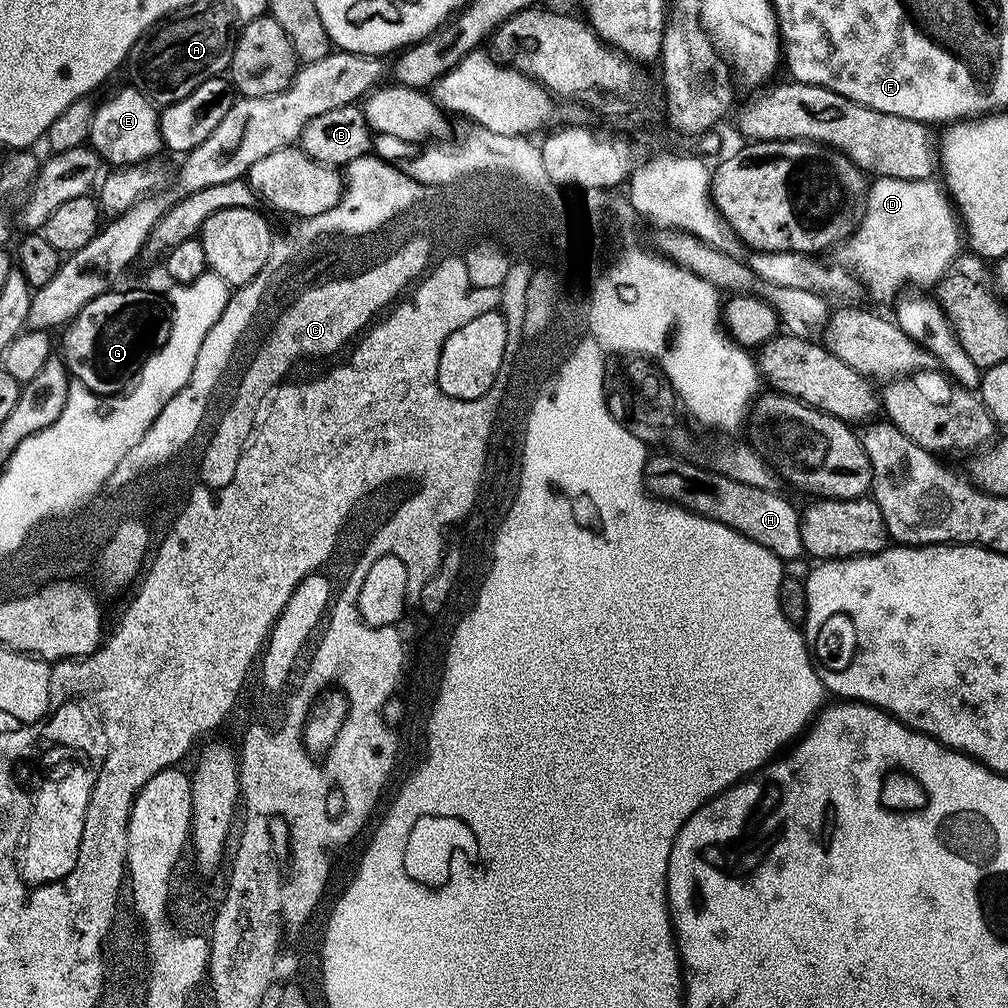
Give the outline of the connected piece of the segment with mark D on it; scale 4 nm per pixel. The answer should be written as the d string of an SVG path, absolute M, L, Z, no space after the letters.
M877 176L868 188L864 216L855 232L844 241L839 252L841 258L860 275L861 282L868 287L868 292L874 299L892 302L904 292L904 283L921 284L924 288L931 284L932 287L939 285L957 256L961 255L962 221L951 195L939 179L907 180Z

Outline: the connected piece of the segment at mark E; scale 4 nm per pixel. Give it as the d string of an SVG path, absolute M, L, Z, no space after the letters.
M124 88L121 92L114 93L109 100L101 105L98 104L92 114L92 125L88 128L86 137L87 143L99 153L105 163L110 162L112 164L110 166L114 168L143 165L146 163L144 161L158 155L164 146L161 138L159 109L155 108L157 107L155 101L145 91L137 88Z

